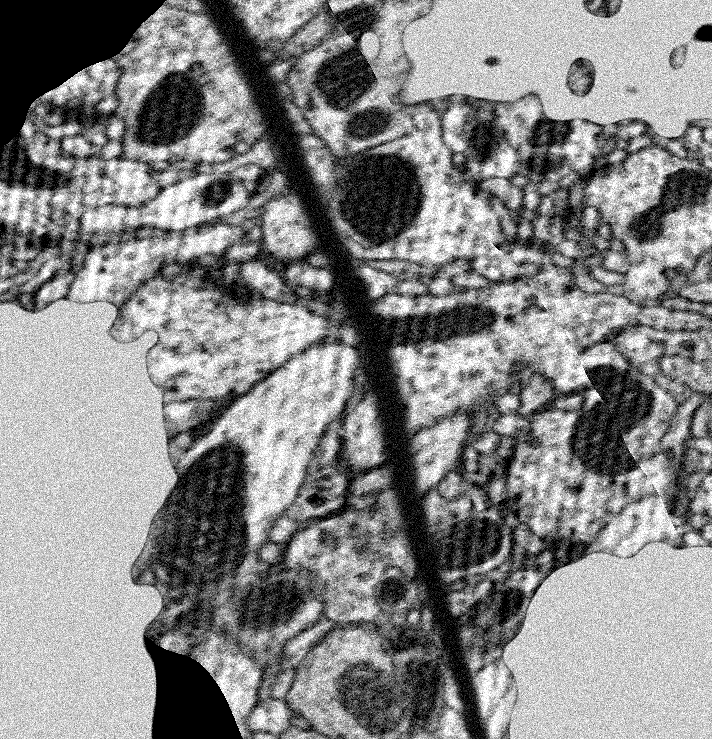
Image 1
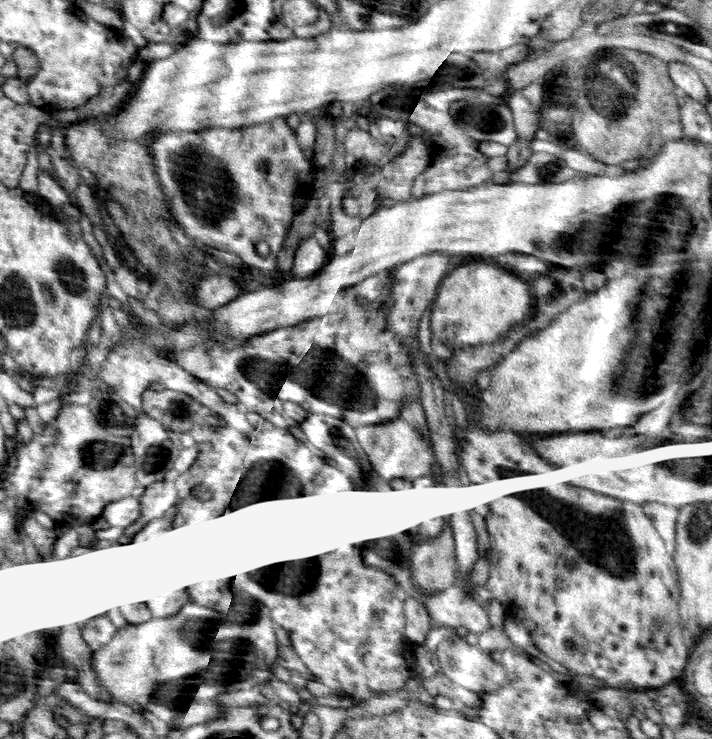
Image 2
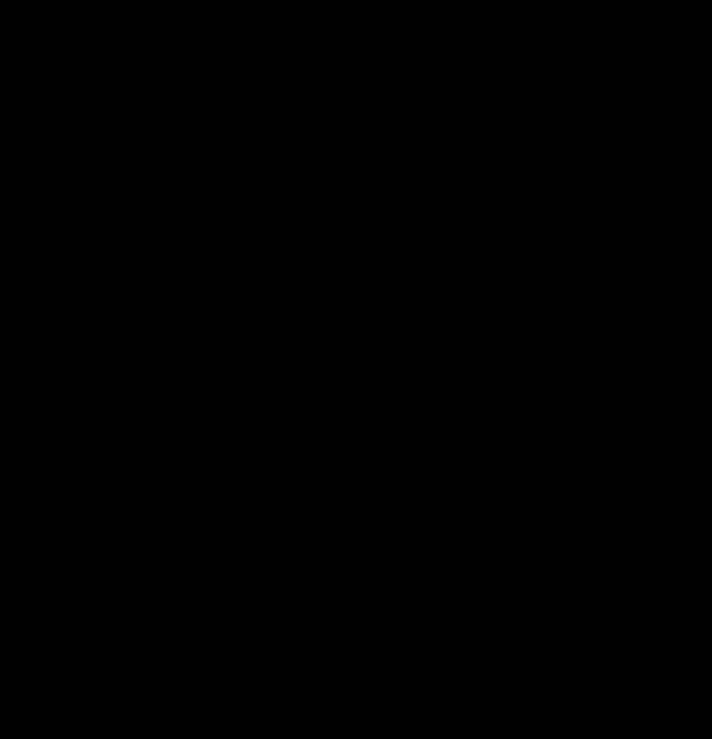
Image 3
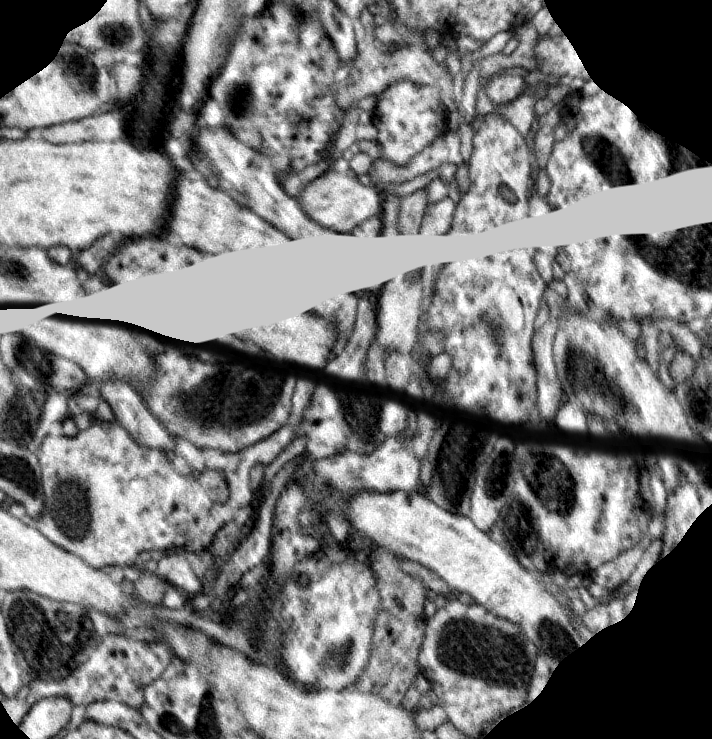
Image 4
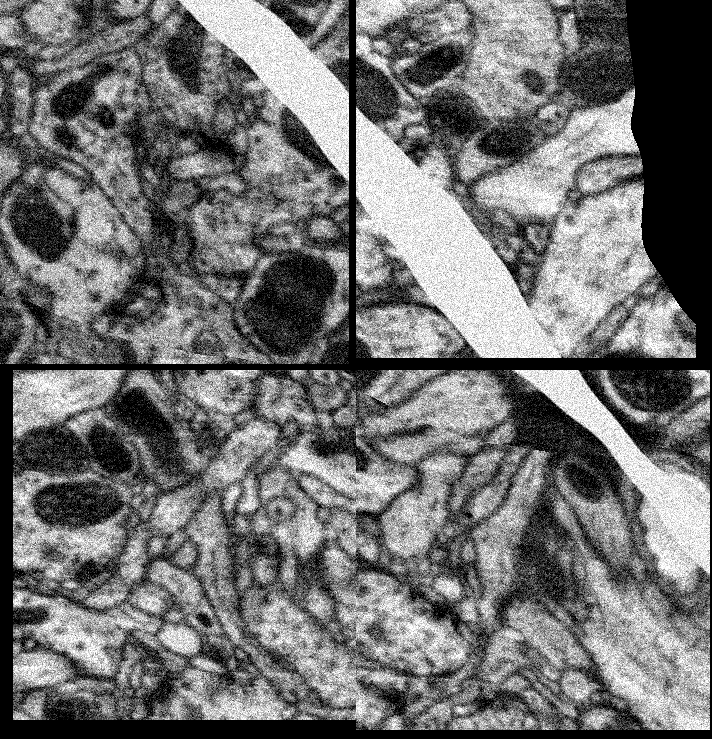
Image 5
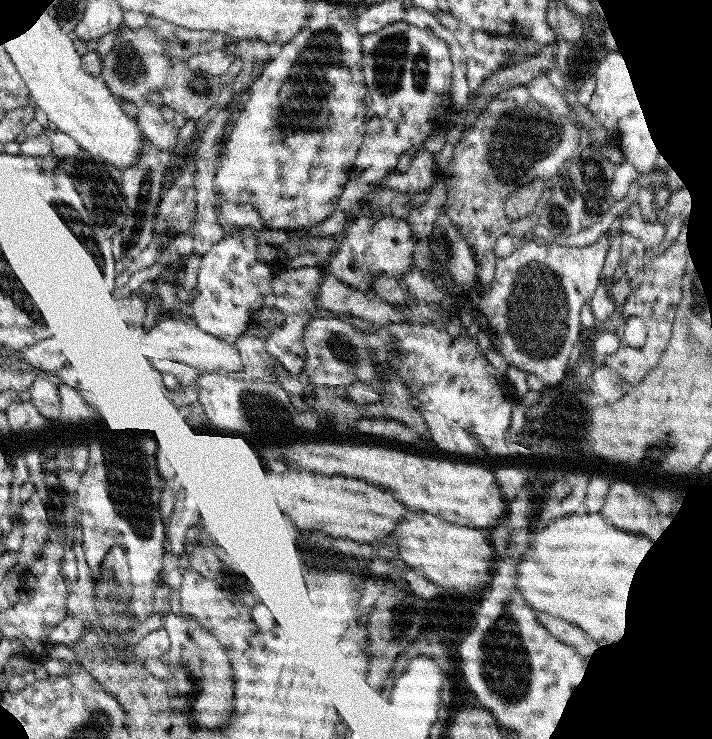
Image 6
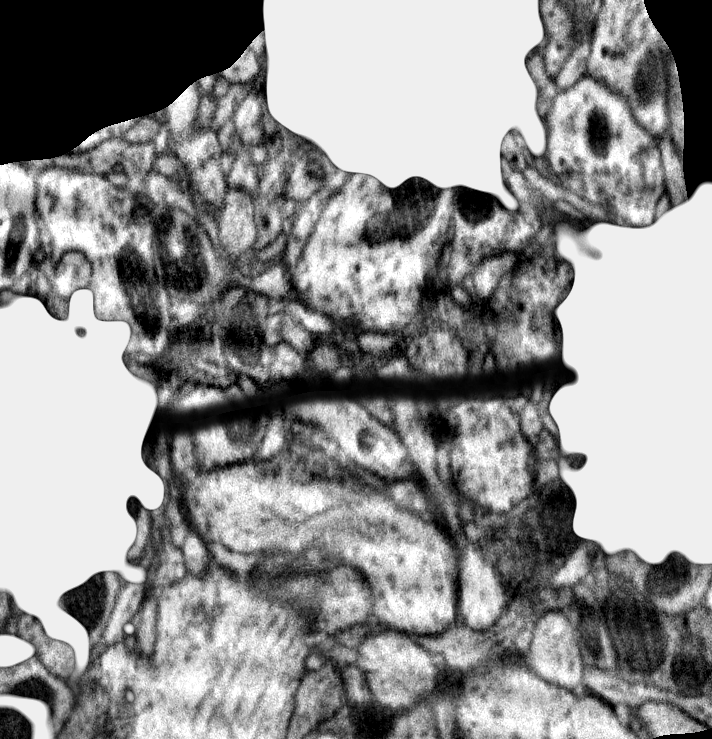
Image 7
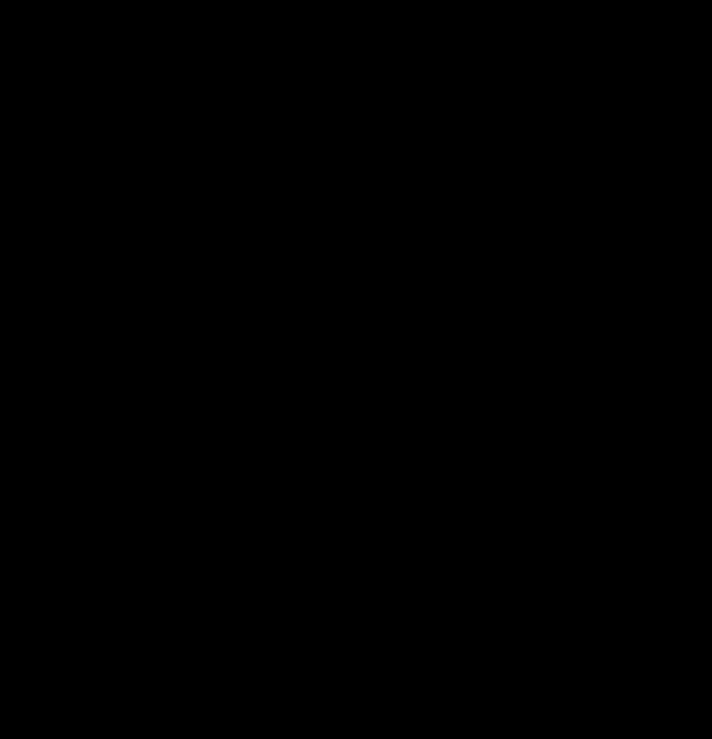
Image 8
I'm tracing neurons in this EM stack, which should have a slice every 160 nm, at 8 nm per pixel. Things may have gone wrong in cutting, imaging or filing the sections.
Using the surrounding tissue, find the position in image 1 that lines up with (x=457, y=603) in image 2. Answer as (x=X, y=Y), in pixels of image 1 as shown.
(x=251, y=234)

